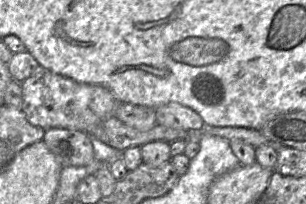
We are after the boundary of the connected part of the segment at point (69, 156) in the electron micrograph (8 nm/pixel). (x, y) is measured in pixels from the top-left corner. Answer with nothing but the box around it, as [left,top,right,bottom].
[43,128,95,167]

